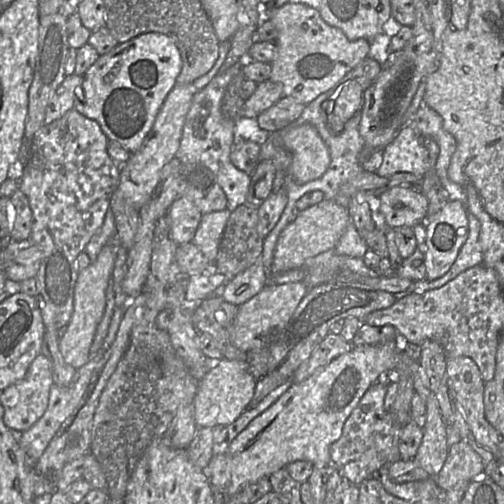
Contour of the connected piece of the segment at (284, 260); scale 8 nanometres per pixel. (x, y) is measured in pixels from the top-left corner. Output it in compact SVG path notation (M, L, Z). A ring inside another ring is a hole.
M323 199L320 203L310 205L305 210L300 211L296 218L284 228L278 238L273 261L268 270L269 275L292 269L301 269L308 259L334 250L349 223L348 209L335 200Z

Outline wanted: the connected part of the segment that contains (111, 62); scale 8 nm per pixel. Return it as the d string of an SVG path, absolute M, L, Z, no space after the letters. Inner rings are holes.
M156 32L141 34L99 56L83 76L81 88L75 91L74 108L96 121L108 140L118 142L134 154L152 129L181 68L180 52L167 35Z

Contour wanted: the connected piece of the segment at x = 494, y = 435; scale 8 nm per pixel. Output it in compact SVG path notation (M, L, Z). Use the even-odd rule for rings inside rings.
M469 357L447 358L446 371L455 393L457 408L462 413L476 443L488 449L499 461L500 434L487 422L484 413L484 384L476 363Z

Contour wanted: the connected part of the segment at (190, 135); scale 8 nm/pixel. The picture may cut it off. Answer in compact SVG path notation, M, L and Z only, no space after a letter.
M236 63L224 73L218 73L203 89L193 96L186 115L179 149L175 155L181 164L197 164L208 168L215 176L227 198L231 213L246 203L252 176L237 169L230 159L233 146L235 120L225 117L221 110L222 99L232 78L242 71L243 63Z

